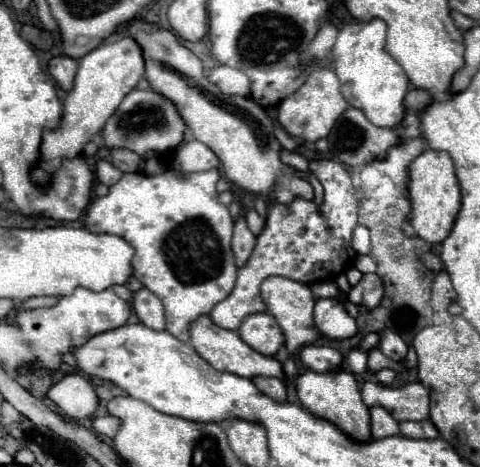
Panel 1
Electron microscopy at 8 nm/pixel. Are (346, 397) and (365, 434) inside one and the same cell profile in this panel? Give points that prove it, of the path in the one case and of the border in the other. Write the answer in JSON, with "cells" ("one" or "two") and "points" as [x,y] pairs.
{"cells":"one","points":[[363,420]]}

